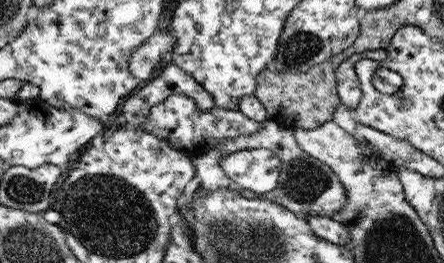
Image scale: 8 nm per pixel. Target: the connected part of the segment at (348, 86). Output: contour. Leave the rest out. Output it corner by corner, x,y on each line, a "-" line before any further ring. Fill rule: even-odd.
372,50
352,55
346,62
340,63
336,68
337,91
341,103
348,109
357,109
363,91
360,87
360,75
369,62
380,63
387,56
386,50

